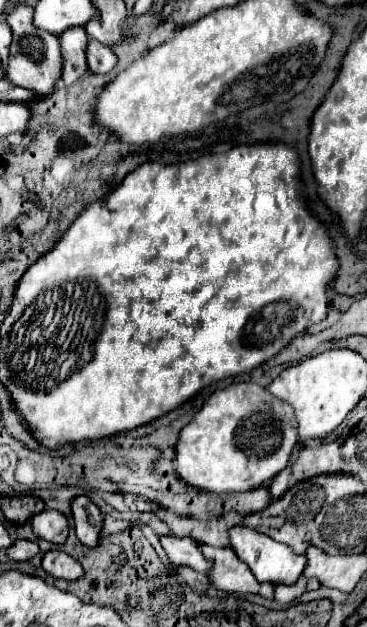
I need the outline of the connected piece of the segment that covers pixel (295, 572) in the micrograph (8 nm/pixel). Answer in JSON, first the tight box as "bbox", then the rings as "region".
{"bbox":[229,527,305,585],"region":[[[235,527],[233,531],[229,531],[231,535],[231,547],[237,555],[241,555],[241,559],[251,567],[253,575],[257,577],[257,581],[269,581],[269,583],[283,583],[283,585],[293,585],[297,583],[297,579],[301,577],[301,569],[305,569],[305,555],[295,555],[293,551],[289,551],[287,545],[277,543],[273,539],[269,539],[267,535],[261,535],[249,527]]]}

